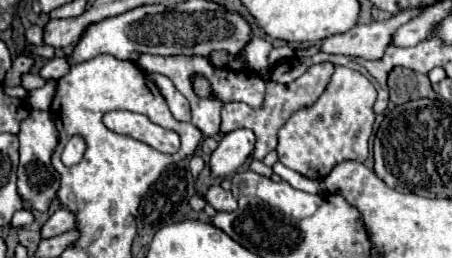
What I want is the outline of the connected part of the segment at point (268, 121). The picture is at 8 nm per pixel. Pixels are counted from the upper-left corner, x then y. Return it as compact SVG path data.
M316 63L312 67L306 69L304 75L300 75L298 79L294 79L292 83L284 85L284 83L274 83L268 81L266 83L266 101L262 109L252 109L246 103L224 103L222 105L222 123L220 123L220 133L230 133L234 129L250 129L256 135L256 145L254 145L254 159L264 159L264 155L272 149L276 149L278 143L278 129L286 123L286 119L296 113L302 107L308 107L312 103L316 103L316 99L322 95L322 91L326 89L330 77L334 73L334 65L332 63Z

